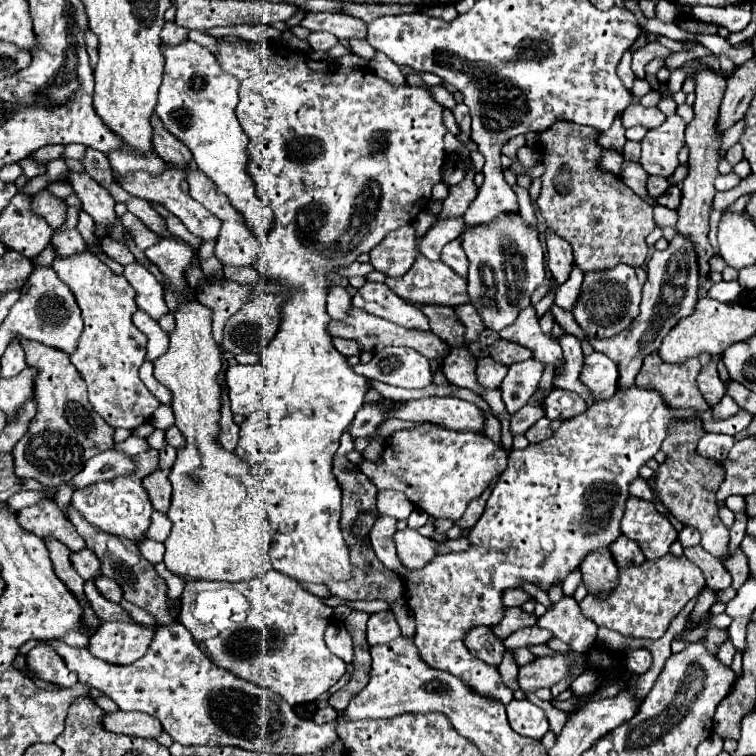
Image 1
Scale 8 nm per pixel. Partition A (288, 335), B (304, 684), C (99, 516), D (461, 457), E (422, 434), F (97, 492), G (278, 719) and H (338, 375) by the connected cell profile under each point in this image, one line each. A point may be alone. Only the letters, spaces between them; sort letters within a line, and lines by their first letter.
A H
B
C F
D E
G

